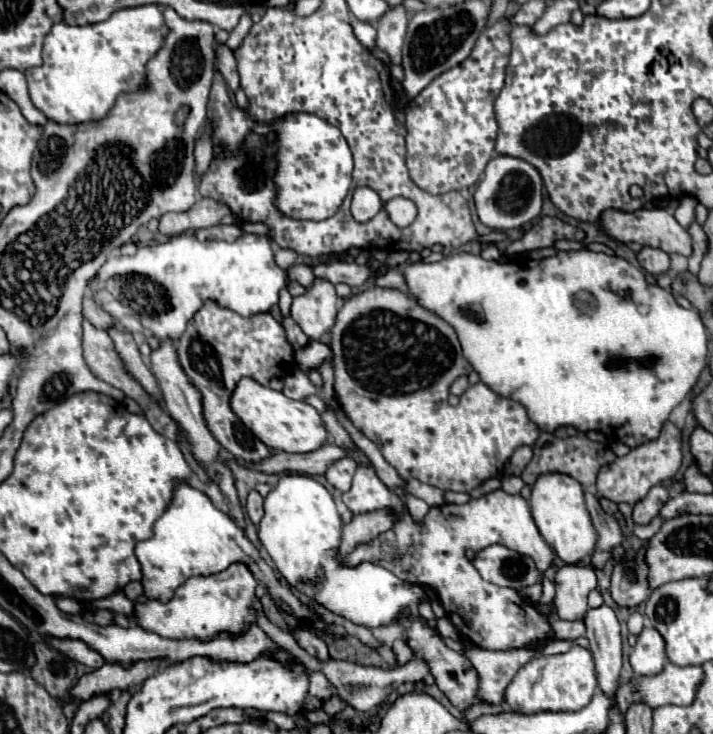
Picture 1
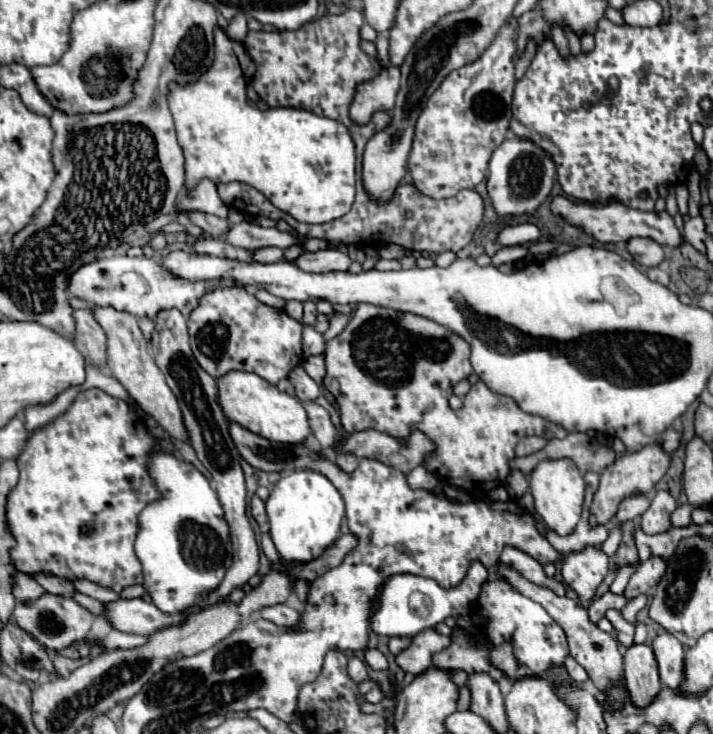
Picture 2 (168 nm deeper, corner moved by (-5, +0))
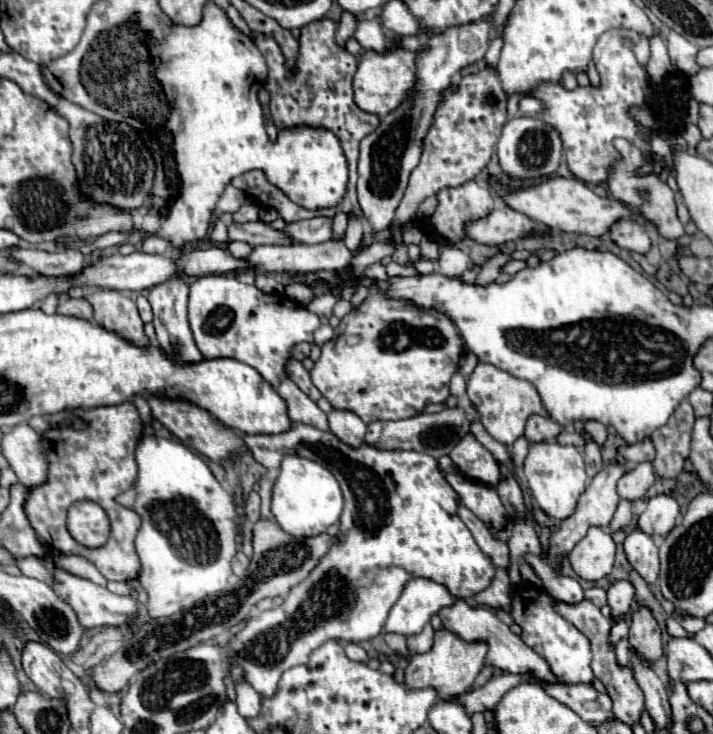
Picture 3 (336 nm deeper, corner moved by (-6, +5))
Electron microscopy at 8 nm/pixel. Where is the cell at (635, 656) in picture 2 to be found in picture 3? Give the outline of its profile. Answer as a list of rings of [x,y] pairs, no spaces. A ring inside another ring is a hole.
[[[640,605],[636,611],[632,611],[628,641],[630,647],[634,647],[648,661],[662,657],[662,631],[656,617],[646,605]]]

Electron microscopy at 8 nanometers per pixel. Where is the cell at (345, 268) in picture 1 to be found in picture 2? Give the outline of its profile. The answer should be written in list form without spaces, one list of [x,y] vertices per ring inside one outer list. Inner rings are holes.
[[[319,250],[315,254],[305,252],[295,266],[299,266],[305,272],[313,274],[325,274],[325,272],[335,272],[335,270],[347,270],[349,268],[349,256],[339,250]]]

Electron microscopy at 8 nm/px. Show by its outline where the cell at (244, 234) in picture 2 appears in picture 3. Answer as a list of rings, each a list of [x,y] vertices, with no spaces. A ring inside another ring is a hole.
[[[314,217],[314,219],[306,219],[306,221],[296,221],[296,223],[288,223],[284,227],[286,235],[290,235],[296,243],[302,241],[304,245],[312,245],[312,243],[324,243],[334,237],[332,231],[332,219],[328,217]]]

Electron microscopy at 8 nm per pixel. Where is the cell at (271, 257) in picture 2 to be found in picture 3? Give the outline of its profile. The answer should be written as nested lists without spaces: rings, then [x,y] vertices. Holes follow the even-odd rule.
[[[228,241],[228,247],[226,247],[234,257],[246,257],[252,247],[248,243],[240,243],[240,241]]]

